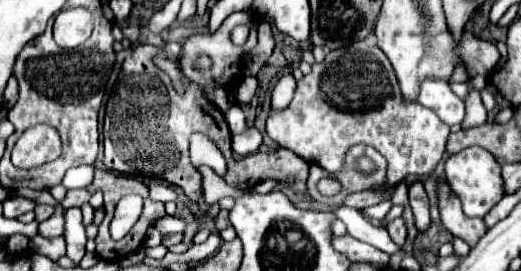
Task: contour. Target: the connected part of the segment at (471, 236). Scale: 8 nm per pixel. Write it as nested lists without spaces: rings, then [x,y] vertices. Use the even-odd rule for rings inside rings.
[[[446,176],[438,178],[436,192],[438,192],[440,220],[442,220],[444,228],[450,230],[454,236],[466,240],[470,246],[474,246],[488,230],[484,220],[482,218],[468,218],[468,216],[464,216],[460,200],[452,198],[452,190],[448,190]]]

